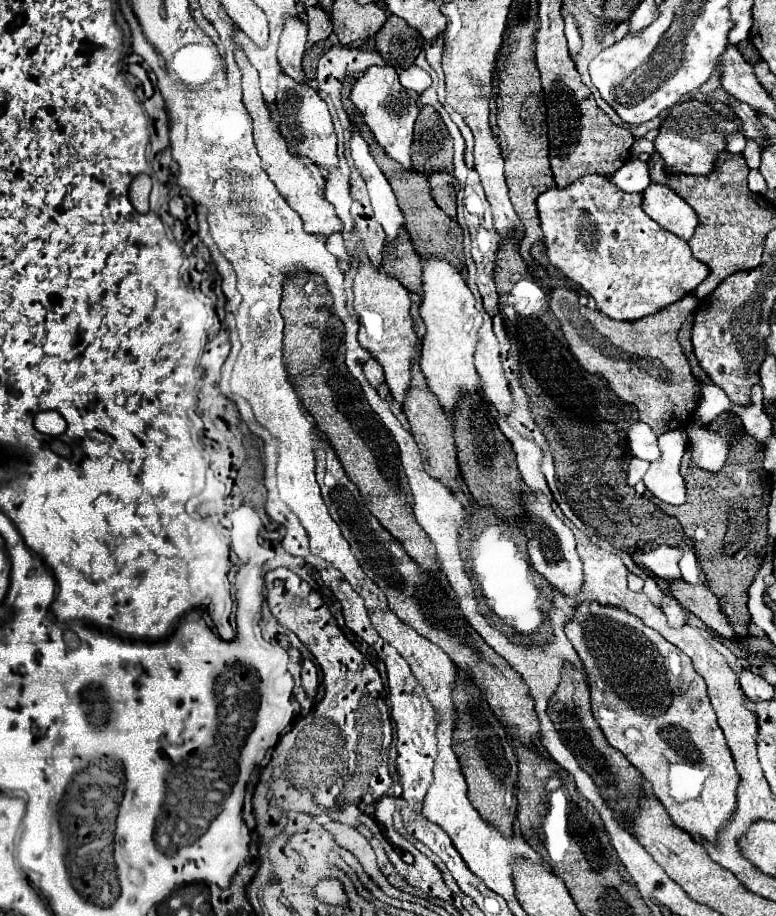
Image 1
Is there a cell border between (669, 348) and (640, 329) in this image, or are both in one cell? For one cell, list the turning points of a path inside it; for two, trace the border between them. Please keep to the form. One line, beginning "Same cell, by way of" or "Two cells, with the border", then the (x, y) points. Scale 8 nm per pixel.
Same cell, by way of (654, 340)

